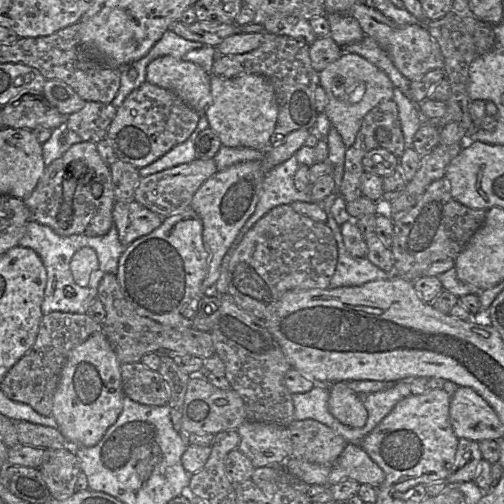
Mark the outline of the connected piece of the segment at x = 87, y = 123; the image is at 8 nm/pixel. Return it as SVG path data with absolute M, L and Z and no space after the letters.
M88 101L80 111L69 115L66 123L83 141L98 143L106 138L116 112L117 108L112 103Z

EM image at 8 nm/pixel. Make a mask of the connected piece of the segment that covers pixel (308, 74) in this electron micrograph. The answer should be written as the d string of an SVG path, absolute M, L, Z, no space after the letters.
M267 32L264 34L264 42L251 52L218 56L212 65L212 74L221 78L255 74L263 76L271 82L278 105L276 126L268 144L268 147L273 147L281 143L293 131L314 129L318 115L314 92L319 86L319 72L311 65L307 44L288 36Z

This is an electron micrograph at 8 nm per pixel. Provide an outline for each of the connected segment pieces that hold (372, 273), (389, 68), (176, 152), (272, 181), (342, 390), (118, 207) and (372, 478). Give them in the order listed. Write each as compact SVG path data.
M332 192L322 202L317 203L327 215L326 224L331 229L338 248L336 269L328 288L361 286L370 281L388 279L390 274L375 266L367 257L353 257L348 253L341 234L341 226L331 213L332 204L338 196L339 193Z
M364 36L359 42L341 48L342 53L358 54L381 69L394 87L398 88L409 99L410 81L399 72L388 54L372 38Z
M200 115L197 127L193 133L183 143L176 145L169 150L165 155L157 159L150 165L138 169L140 177L147 177L151 174L163 171L174 166L178 166L185 163L190 163L196 158L195 153L195 140L198 134L209 127L207 118L205 115Z
M293 155L285 162L265 173L261 194L255 210L244 223L229 248L237 248L248 230L274 207L290 205L296 201L316 203L310 194L310 184L308 184L307 190L304 192L296 190L294 186L294 176L298 167L299 162Z
M334 382L329 387L329 412L342 424L351 428L362 428L368 419L361 396L346 385Z
M135 200L115 202L112 217L119 241L125 247L157 229L164 219Z
M348 443L331 469L328 485L346 479L379 488L385 473L360 445Z

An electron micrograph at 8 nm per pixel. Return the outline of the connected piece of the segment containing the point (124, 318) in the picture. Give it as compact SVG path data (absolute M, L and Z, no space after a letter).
M108 273L103 276L98 286L97 298L103 304L106 312L101 323L101 331L112 345L121 364L141 362L145 354L156 352L159 349L169 349L176 352L177 355L192 355L202 359L207 359L215 354L209 332L193 328L172 328L138 315L123 296L115 274Z

